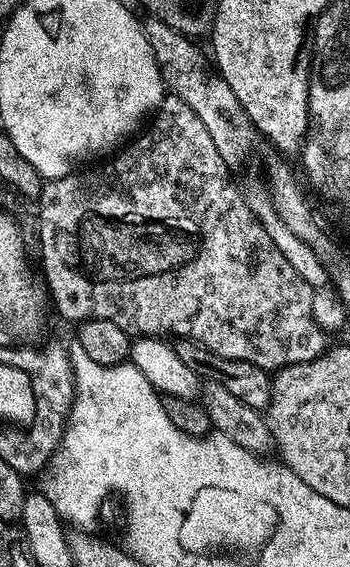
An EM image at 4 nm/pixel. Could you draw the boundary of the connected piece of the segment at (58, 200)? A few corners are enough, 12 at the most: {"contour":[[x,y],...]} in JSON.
{"contour":[[167,93],[36,199],[57,317],[267,372],[315,287]]}

